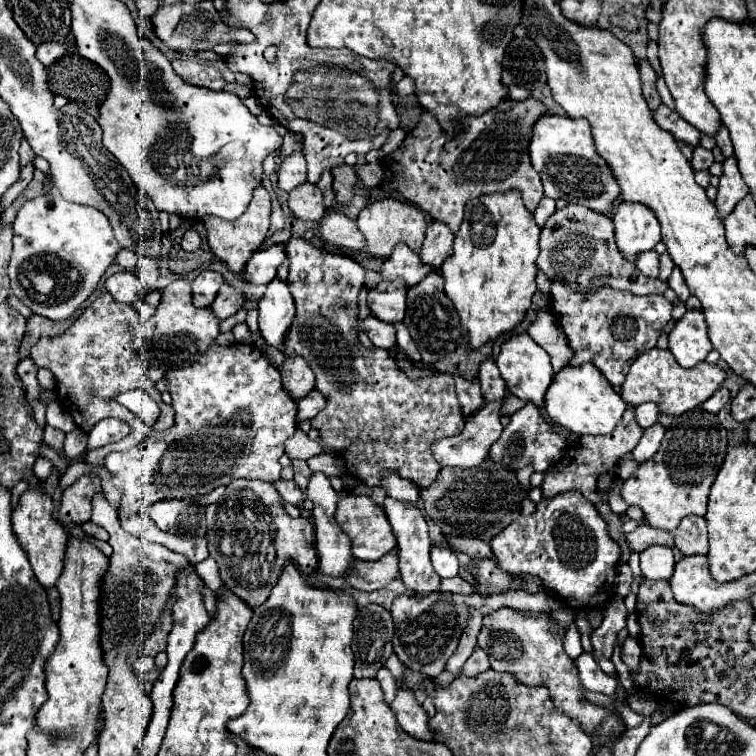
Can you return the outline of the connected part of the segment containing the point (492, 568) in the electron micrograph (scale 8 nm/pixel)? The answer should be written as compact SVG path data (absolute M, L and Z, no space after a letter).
M472 559L476 567L476 581L478 581L478 593L480 595L490 595L490 593L506 593L506 591L516 591L520 581L514 579L512 575L504 573L498 567L496 559Z

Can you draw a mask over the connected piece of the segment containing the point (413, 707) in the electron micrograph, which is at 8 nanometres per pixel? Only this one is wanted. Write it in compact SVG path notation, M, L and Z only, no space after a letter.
M398 689L398 695L390 707L396 713L396 719L406 733L410 733L412 737L418 737L420 741L436 741L434 731L428 725L426 711L422 709L422 705L416 703L412 691Z

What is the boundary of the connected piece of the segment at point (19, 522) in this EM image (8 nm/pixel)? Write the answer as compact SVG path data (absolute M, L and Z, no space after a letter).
M36 487L32 491L26 491L20 497L18 509L12 513L12 527L14 527L14 537L18 545L24 545L24 553L28 555L28 561L32 565L32 571L38 579L38 583L44 589L54 587L56 579L62 573L62 563L64 563L64 545L68 537L68 529L56 523L52 517L52 497L44 493L44 487Z

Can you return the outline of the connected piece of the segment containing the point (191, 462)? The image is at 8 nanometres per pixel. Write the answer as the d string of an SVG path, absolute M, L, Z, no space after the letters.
M214 343L192 365L166 373L166 379L170 381L176 423L166 431L152 433L140 443L138 457L132 459L122 481L120 521L146 513L146 509L160 499L196 499L236 479L280 479L282 465L278 459L284 455L284 441L296 431L296 403L286 397L278 369L254 343L234 343L228 347Z

